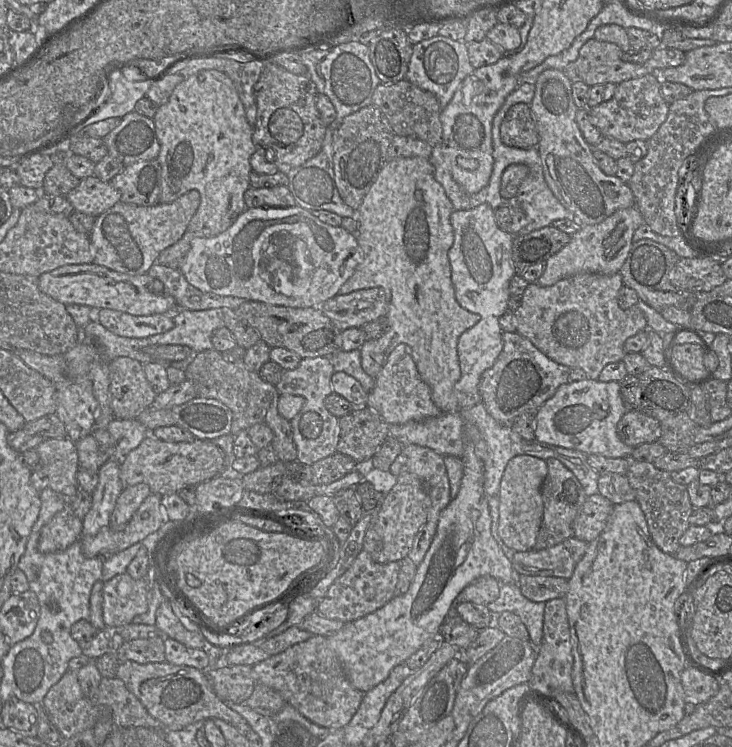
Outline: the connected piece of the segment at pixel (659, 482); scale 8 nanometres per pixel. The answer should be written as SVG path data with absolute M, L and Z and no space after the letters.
M630 460L625 475L630 486L635 492L636 501L639 503L645 515L652 540L663 552L675 555L681 547L679 542L681 536L690 526L689 517L693 511L687 486L676 483L671 478L670 472L656 468L651 462Z

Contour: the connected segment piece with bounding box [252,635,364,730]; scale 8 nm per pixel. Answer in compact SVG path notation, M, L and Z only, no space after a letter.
M314 635L310 639L295 644L285 651L273 655L252 666L256 684L268 686L283 697L309 721L331 730L343 729L358 710L364 693L350 683L341 661L328 645L328 637Z

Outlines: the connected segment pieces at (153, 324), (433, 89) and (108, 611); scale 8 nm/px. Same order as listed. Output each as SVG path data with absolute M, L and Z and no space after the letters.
M99 309L98 321L107 330L126 338L147 338L174 327L172 314L134 316L112 309Z
M437 35L413 46L413 54L405 79L434 94L443 110L452 100L459 85L474 70L475 68L470 63L467 44L464 41L454 41Z
M123 573L104 582L102 589L103 620L106 626L122 626L148 609L147 578L133 579Z

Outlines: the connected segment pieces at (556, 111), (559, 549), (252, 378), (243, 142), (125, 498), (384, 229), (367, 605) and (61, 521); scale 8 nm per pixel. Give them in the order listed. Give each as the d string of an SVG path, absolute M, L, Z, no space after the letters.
M547 69L535 81L535 93L530 103L539 134L544 179L559 202L581 226L602 222L620 209L635 206L635 197L628 184L617 176L602 172L593 157L593 148L585 141L576 123L578 110L572 95L573 82L562 70Z
M575 537L543 550L515 552L512 566L519 576L549 576L569 580L589 543Z
M211 349L192 356L185 377L192 382L198 398L216 399L232 411L231 435L258 423L266 424L274 433L271 445L278 460L285 463L296 461L297 450L290 421L283 418L277 408L280 394L276 386L264 381L258 372L249 370L243 361L228 360L225 354Z
M214 69L201 70L178 84L169 100L158 107L153 120L161 146L157 157L161 167L159 203L172 203L191 190L197 190L200 194L200 205L181 239L163 250L157 258L160 265L180 269L194 239L218 236L247 209L244 193L250 187L250 158L257 149L252 139L254 127L247 121L243 103L232 80Z
M145 483L125 487L117 498L108 526L114 531L123 530L150 494L151 490Z
M409 157L387 161L356 211L358 230L354 234L360 248L360 262L338 294L379 287L384 290L389 305L386 333L380 338L366 340L359 348L362 369L375 379L393 349L404 343L411 349L421 379L430 387L434 404L442 413L459 413L454 388L460 378L457 343L459 336L473 327L480 316L461 307L455 297L448 258L454 243L450 219L454 207L443 186L435 179L435 169L430 159Z
M362 550L351 566L329 587L326 595L318 602L316 612L327 619L344 623L354 621L384 606L394 597L400 571L400 561L380 564Z
M70 502L45 524L38 539L41 553L55 553L68 548L79 540L82 534L82 519L74 515Z

